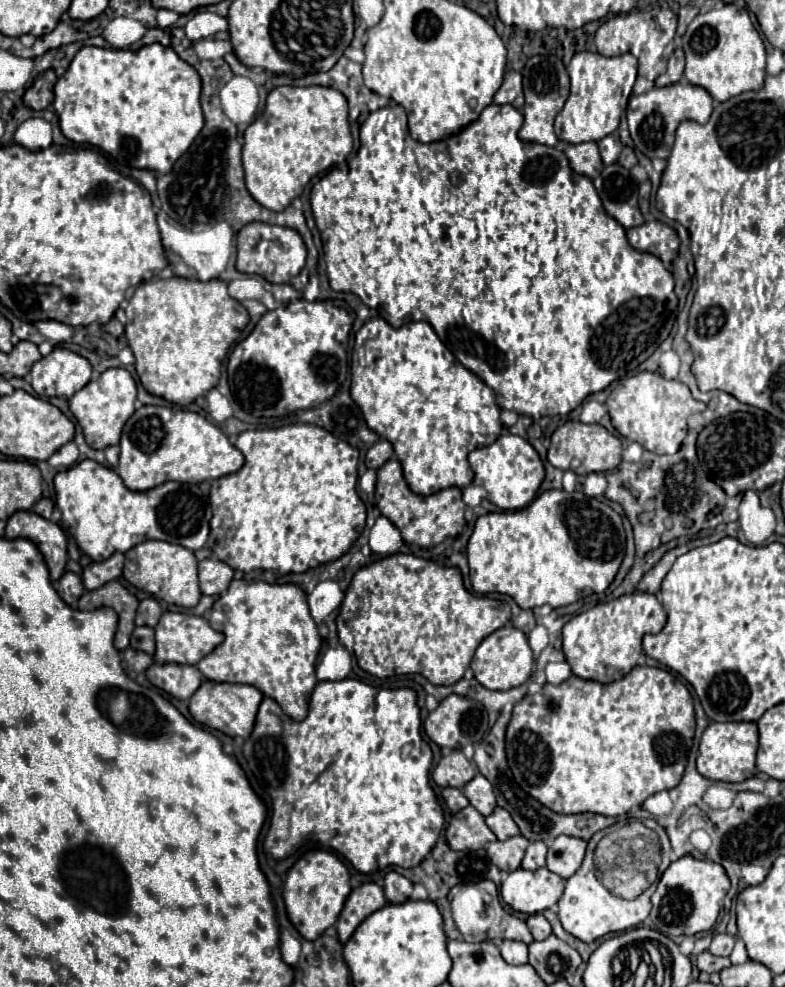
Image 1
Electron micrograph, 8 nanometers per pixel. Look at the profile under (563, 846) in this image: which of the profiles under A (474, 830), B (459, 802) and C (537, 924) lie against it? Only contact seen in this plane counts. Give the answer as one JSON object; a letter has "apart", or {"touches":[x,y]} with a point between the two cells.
{"A":"apart","B":"apart","C":"apart"}

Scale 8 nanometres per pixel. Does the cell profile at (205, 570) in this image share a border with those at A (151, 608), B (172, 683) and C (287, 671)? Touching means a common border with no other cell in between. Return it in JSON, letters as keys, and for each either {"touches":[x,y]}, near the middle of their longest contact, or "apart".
{"A":"apart","B":"apart","C":{"touches":[226,590]}}

